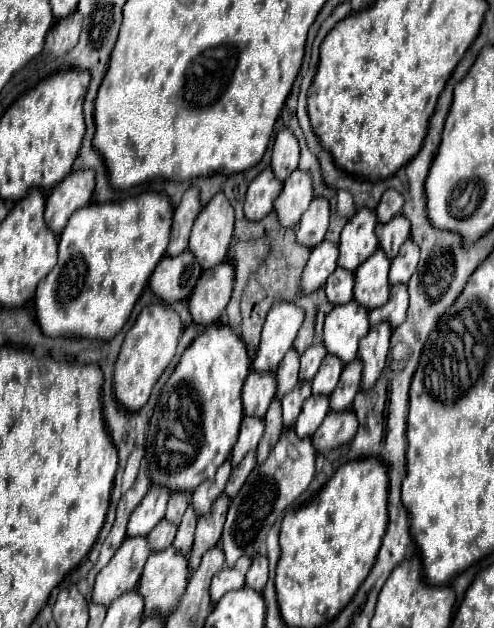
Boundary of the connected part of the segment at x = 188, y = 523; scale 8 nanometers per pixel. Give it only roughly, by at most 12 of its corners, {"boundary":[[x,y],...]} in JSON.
{"boundary":[[188,505],[178,525],[174,549],[188,557],[192,551],[196,517]]}

